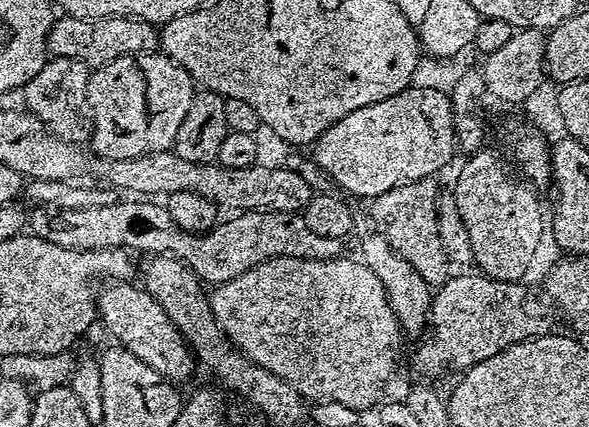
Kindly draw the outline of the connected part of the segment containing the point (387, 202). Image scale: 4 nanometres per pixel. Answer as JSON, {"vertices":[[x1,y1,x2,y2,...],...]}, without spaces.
{"vertices":[[432,176,399,183,372,198,370,224,383,235,390,247,433,289,441,287,451,276,451,264,441,245,437,230,436,199,440,186]]}

